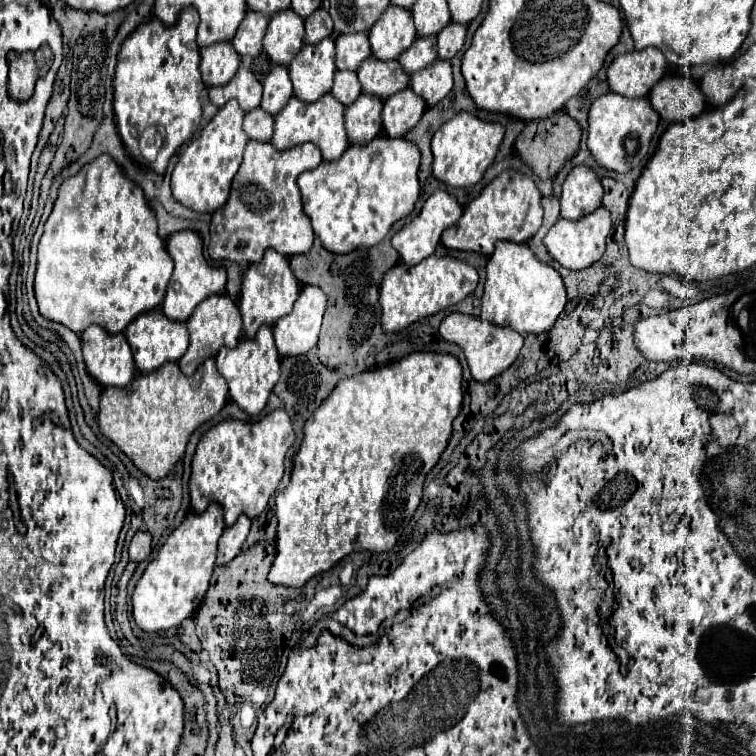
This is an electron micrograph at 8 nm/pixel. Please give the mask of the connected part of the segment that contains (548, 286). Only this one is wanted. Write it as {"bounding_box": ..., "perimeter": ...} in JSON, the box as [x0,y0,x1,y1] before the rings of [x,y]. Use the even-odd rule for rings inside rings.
{"bounding_box":[480,241,566,333],"perimeter":[[[500,241],[496,251],[488,259],[486,265],[486,285],[482,295],[482,313],[480,319],[512,327],[514,331],[528,333],[544,333],[550,331],[558,315],[566,305],[566,289],[560,273],[542,263],[528,245],[518,245],[512,241]]]}

